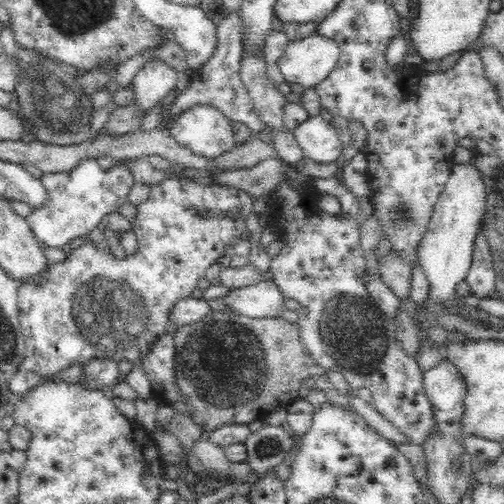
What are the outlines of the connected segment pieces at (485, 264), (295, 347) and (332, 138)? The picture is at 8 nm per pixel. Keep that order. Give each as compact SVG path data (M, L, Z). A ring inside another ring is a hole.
M478 238L478 246L474 246L472 265L465 280L470 285L472 294L484 298L494 293L494 279L495 272L492 268L487 242Z
M208 312L200 320L192 322L178 331L172 333L175 341L175 353L174 353L174 369L176 376L174 376L174 385L178 389L179 396L183 398L184 404L188 406L190 410L189 417L193 420L202 431L206 431L209 434L214 430L221 428L225 424L248 424L254 422L254 420L263 420L271 412L278 412L278 410L286 409L298 396L298 390L302 388L302 382L304 379L312 378L318 379L319 376L328 376L328 370L322 368L316 364L316 362L309 356L301 342L301 336L299 335L299 329L294 322L288 322L283 317L246 317L240 314L234 314L232 312Z
M320 115L308 118L293 133L300 148L312 162L328 164L341 158L344 146L337 130Z

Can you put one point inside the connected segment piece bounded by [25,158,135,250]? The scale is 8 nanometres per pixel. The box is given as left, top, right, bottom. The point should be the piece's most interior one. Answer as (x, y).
(78, 199)

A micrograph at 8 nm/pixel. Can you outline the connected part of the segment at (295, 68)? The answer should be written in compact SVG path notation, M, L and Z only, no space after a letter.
M314 32L290 41L277 66L287 82L310 88L322 82L338 66L338 60L340 43Z

